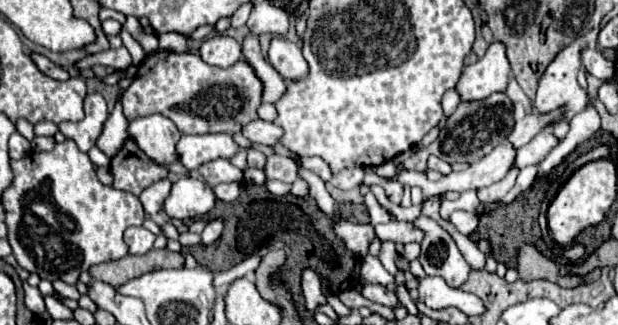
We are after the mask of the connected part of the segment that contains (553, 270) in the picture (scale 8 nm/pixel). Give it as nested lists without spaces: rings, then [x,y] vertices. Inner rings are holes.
[[[523,244],[521,250],[519,250],[519,258],[517,258],[517,272],[519,272],[519,278],[529,282],[529,280],[537,280],[537,278],[543,278],[543,280],[551,280],[551,282],[557,282],[559,280],[559,268],[553,260],[545,258],[535,246],[531,244]]]

